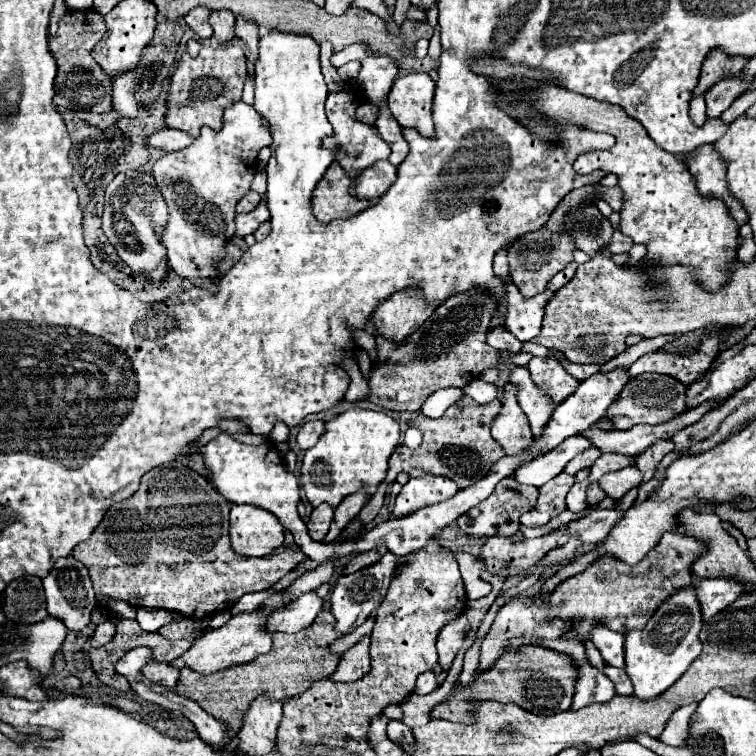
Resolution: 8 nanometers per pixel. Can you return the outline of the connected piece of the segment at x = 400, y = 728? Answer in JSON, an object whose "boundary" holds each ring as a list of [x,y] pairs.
{"boundary":[[[396,719],[388,721],[388,737],[398,745],[412,743],[412,731],[402,721],[396,721]]]}

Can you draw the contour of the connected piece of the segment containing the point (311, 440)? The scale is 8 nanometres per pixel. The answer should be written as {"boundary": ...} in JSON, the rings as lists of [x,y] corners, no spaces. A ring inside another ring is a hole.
{"boundary":[[[308,421],[308,423],[304,423],[300,427],[300,431],[298,431],[298,437],[296,437],[298,447],[302,451],[310,449],[312,445],[316,445],[316,441],[318,441],[318,437],[322,433],[324,433],[324,421]]]}

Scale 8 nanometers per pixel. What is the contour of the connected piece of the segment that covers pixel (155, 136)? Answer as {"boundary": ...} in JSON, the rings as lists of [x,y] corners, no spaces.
{"boundary":[[[158,129],[158,131],[154,131],[154,133],[150,133],[148,137],[146,137],[146,145],[150,145],[150,147],[158,147],[158,149],[162,149],[162,151],[178,151],[178,149],[184,149],[184,147],[188,147],[190,143],[192,143],[194,139],[190,137],[190,135],[186,135],[186,133],[180,133],[178,129]]]}

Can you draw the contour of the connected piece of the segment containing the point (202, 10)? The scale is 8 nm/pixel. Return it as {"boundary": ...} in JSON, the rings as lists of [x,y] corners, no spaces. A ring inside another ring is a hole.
{"boundary":[[[194,7],[186,17],[184,17],[184,21],[186,21],[186,25],[198,35],[198,37],[202,37],[202,39],[208,39],[208,37],[212,37],[213,29],[209,24],[209,15],[211,10],[206,9],[206,7]]]}

